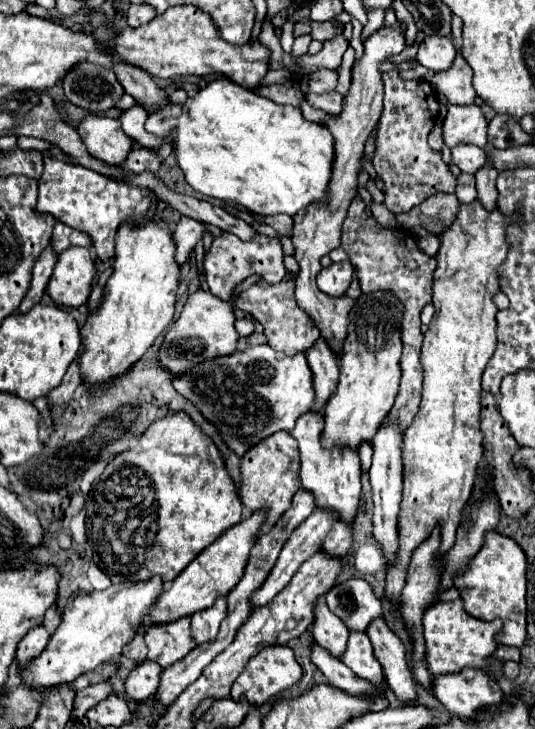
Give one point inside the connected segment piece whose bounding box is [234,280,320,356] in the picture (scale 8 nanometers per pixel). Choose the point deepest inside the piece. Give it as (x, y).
(287, 329)

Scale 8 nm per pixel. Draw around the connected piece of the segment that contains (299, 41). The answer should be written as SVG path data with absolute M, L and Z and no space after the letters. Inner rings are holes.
M298 36L296 40L294 40L294 46L292 46L292 52L290 52L290 56L294 58L294 60L298 60L300 56L304 56L306 52L308 52L308 44L310 44L310 36Z

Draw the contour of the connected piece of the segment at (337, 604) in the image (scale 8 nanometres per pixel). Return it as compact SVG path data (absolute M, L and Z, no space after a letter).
M350 578L326 592L328 608L356 632L366 632L372 620L382 618L382 602L374 596L372 586L362 578Z

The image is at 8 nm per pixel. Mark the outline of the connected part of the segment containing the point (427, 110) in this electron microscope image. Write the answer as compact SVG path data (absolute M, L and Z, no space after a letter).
M396 70L386 72L382 80L384 112L380 118L376 154L372 162L386 188L384 206L390 212L400 214L412 210L438 192L452 194L456 188L456 178L448 164L442 160L442 154L434 152L426 142L438 116L438 102L432 86L426 80L402 80Z

